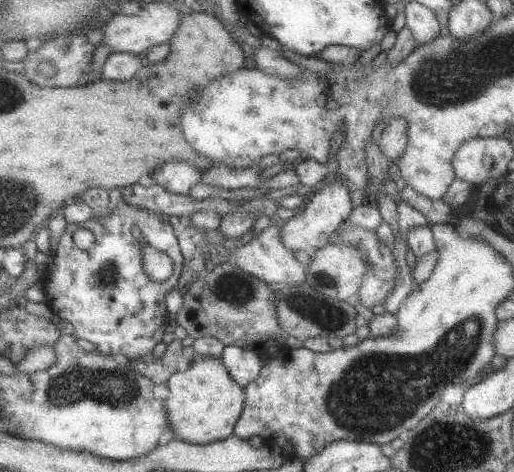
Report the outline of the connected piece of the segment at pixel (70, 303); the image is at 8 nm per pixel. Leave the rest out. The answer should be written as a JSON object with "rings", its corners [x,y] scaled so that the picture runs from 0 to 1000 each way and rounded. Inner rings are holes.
{"rings":[[[232,426],[212,458],[193,462],[187,451],[177,466],[146,475],[132,472],[115,504],[115,517],[101,540],[101,553],[86,568],[84,617],[101,653],[103,667],[126,676],[144,693],[152,716],[191,733],[191,744],[204,752],[241,752],[245,758],[272,765],[282,750],[298,746],[321,712],[321,674],[325,657],[325,623],[346,608],[358,576],[360,547],[354,536],[350,506],[340,494],[333,468],[323,458],[267,439],[251,428]],[[167,483],[185,498],[183,515],[167,530],[158,530],[142,513],[146,485]],[[282,519],[294,519],[333,542],[339,551],[339,576],[323,597],[296,593],[282,572]]]}

